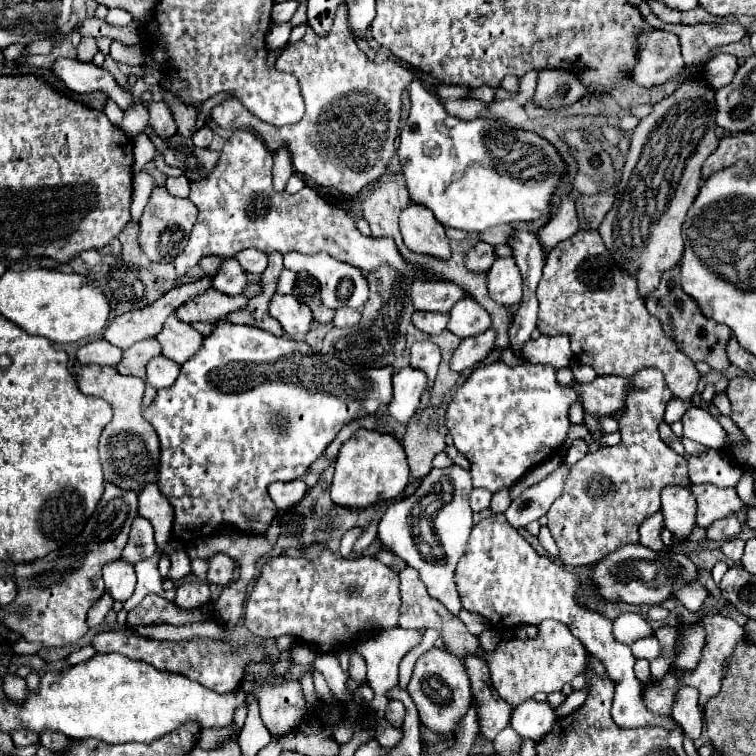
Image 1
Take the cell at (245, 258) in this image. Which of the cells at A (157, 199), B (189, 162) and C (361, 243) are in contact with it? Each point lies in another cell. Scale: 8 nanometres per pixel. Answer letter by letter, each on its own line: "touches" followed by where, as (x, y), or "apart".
A: apart
B: apart
C: touches (252, 247)

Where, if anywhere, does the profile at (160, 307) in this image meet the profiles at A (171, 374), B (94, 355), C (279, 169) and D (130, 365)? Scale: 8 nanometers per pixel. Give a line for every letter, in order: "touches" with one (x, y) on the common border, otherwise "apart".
A: apart
B: touches (110, 343)
C: apart
D: touches (138, 341)

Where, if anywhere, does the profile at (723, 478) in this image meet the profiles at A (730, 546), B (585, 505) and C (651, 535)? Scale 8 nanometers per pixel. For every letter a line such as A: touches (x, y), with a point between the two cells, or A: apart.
A: apart
B: touches (687, 471)
C: apart

